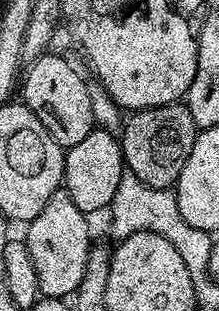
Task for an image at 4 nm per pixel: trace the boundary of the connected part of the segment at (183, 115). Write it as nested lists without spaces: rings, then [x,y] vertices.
[[[186,102],[150,107],[126,117],[127,124],[121,134],[126,170],[150,187],[174,188],[181,177],[181,169],[185,169],[185,161],[189,161],[189,153],[193,153],[197,134],[193,113],[189,113]]]

